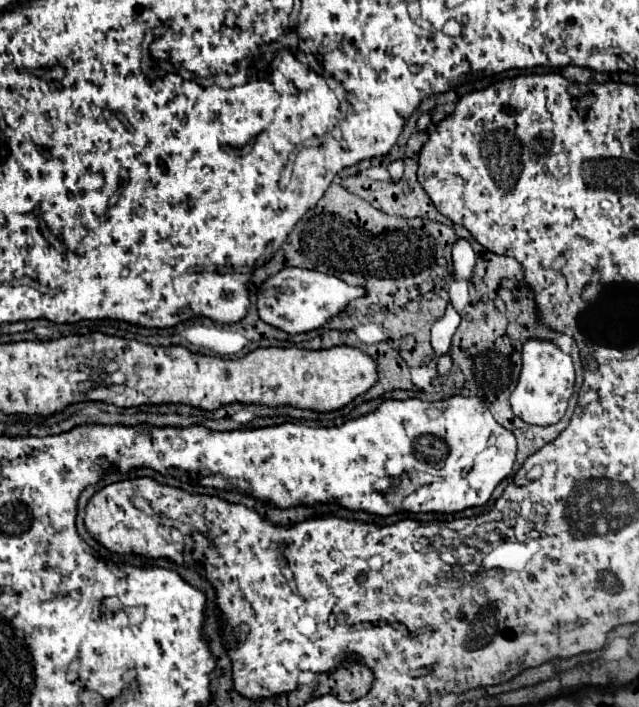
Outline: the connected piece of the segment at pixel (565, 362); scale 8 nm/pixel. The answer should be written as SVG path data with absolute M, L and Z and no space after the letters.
M530 339L522 351L522 371L516 389L512 391L510 405L514 415L530 425L554 425L564 417L568 399L574 393L574 365L572 357L562 353L552 341Z

